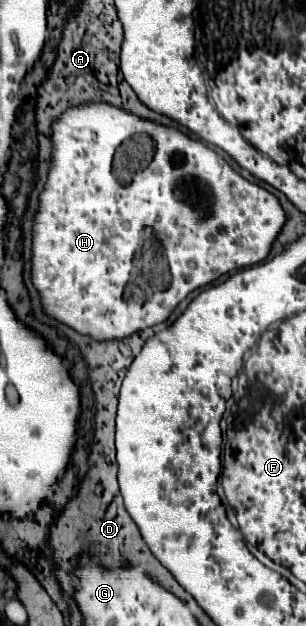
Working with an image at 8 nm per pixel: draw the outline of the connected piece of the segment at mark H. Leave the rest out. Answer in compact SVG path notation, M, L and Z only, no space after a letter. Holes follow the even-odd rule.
M86 102L86 104L70 106L68 110L64 110L60 116L56 116L56 118L52 120L52 134L50 134L50 142L52 142L52 154L50 154L50 170L48 170L48 180L46 180L44 190L42 190L42 192L40 192L40 196L38 196L38 208L36 208L36 216L34 216L34 224L32 224L32 284L34 284L34 288L38 290L42 310L44 310L48 316L52 316L54 320L58 320L58 322L62 322L62 324L66 324L66 326L74 328L74 330L76 330L78 334L82 334L82 336L90 336L92 340L98 340L98 342L106 342L106 340L124 340L124 338L128 338L128 336L132 336L132 334L136 334L136 332L140 332L140 330L146 330L146 328L150 328L150 326L156 326L156 324L166 322L166 320L170 318L170 314L174 312L174 308L176 308L176 306L178 306L178 304L180 304L180 302L182 302L182 300L184 300L190 292L194 292L196 288L206 286L206 284L212 284L214 280L218 280L220 276L224 276L224 274L228 274L228 272L234 272L234 270L240 270L240 268L246 268L246 266L252 266L252 264L262 262L262 260L270 254L272 244L274 244L274 240L278 238L278 234L280 234L280 230L282 230L282 226L284 226L284 222L286 222L286 214L284 214L282 206L280 206L280 200L278 200L274 194L270 194L266 188L262 188L262 186L258 186L258 184L254 184L254 182L250 182L250 180L242 178L242 176L240 176L240 174L237 173L228 164L228 162L224 160L224 158L214 152L212 148L208 148L204 142L200 140L192 140L192 138L188 138L186 134L182 134L182 132L180 132L180 130L176 130L176 128L162 126L162 124L158 124L158 122L152 122L152 120L140 118L140 116L136 116L136 114L130 114L130 112L126 112L126 110L122 110L122 108L114 106L114 104L108 104L108 102ZM114 154L116 154L116 158L120 158L120 160L118 160L118 164L122 164L122 160L136 160L136 156L144 156L144 154L146 154L146 158L148 158L150 162L146 164L146 168L142 168L142 170L134 172L132 182L128 182L128 184L120 184L118 176L114 174ZM184 176L196 176L196 178L202 178L204 182L208 182L210 190L214 190L214 206L212 206L212 216L202 216L202 214L198 214L198 210L194 210L192 206L188 206L188 204L180 202L178 198L174 198L174 194L172 194L172 184L180 182L180 178L184 178Z

